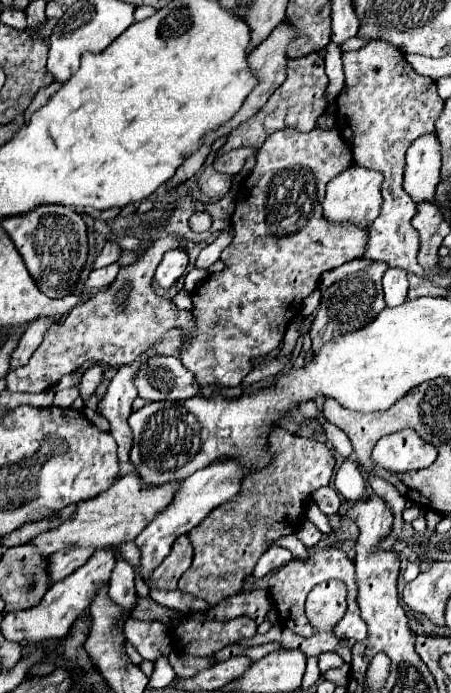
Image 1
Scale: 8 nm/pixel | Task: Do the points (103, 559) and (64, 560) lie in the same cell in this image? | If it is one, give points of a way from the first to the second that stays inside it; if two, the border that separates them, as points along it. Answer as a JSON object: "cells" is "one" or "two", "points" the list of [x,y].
{"cells":"two","points":[[50,585],[70,577],[79,567],[87,563],[96,550]]}

